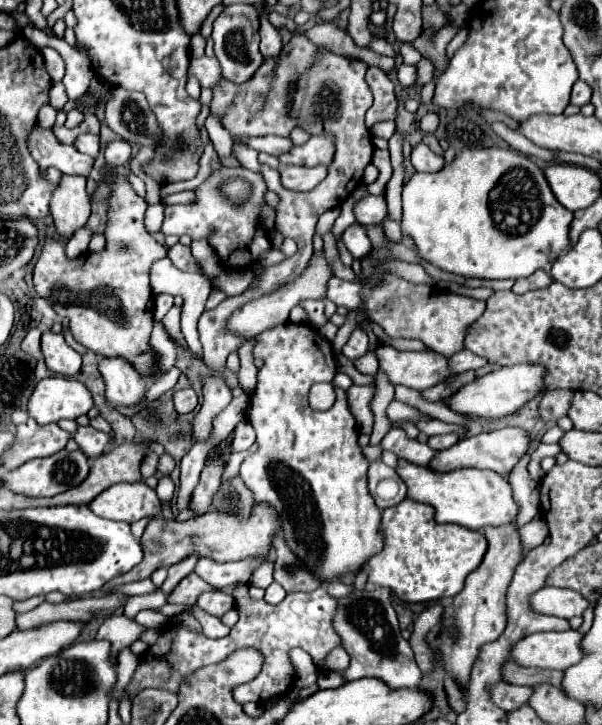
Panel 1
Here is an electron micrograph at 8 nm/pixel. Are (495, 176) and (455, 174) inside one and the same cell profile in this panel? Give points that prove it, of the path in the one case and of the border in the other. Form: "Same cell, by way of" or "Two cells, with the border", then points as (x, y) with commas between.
Same cell, by way of (475, 180)

